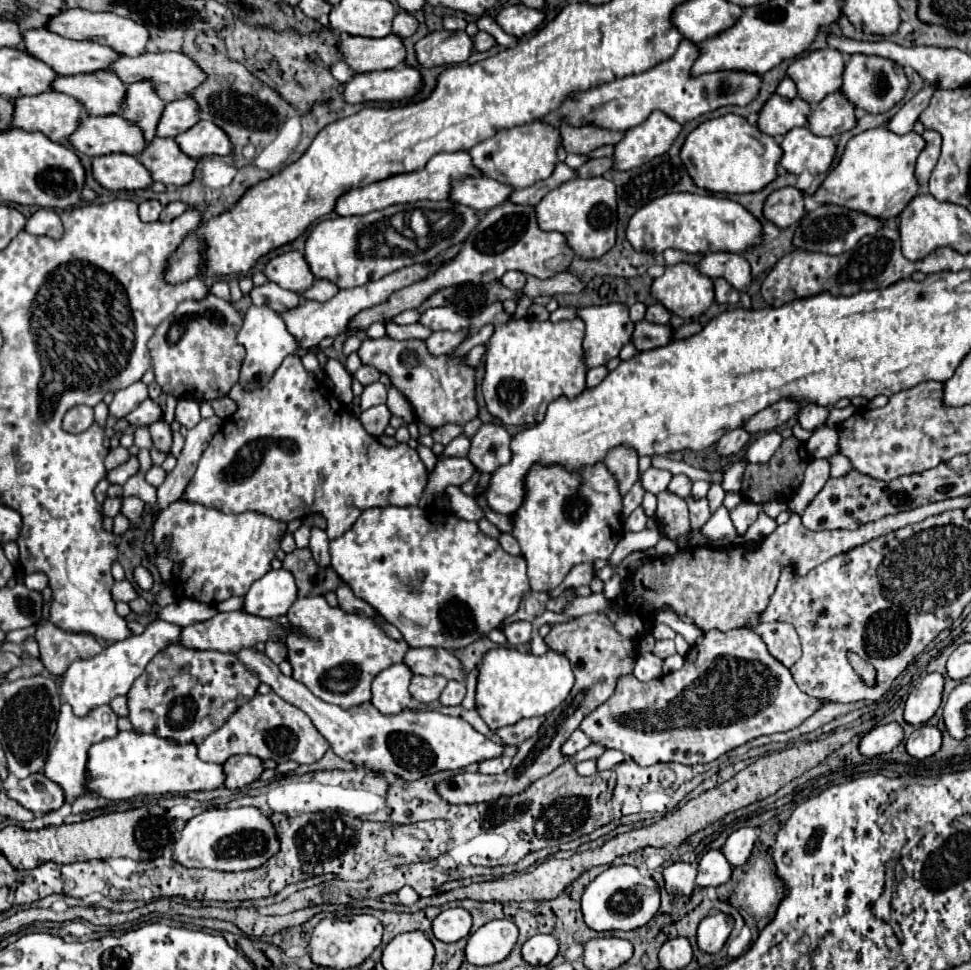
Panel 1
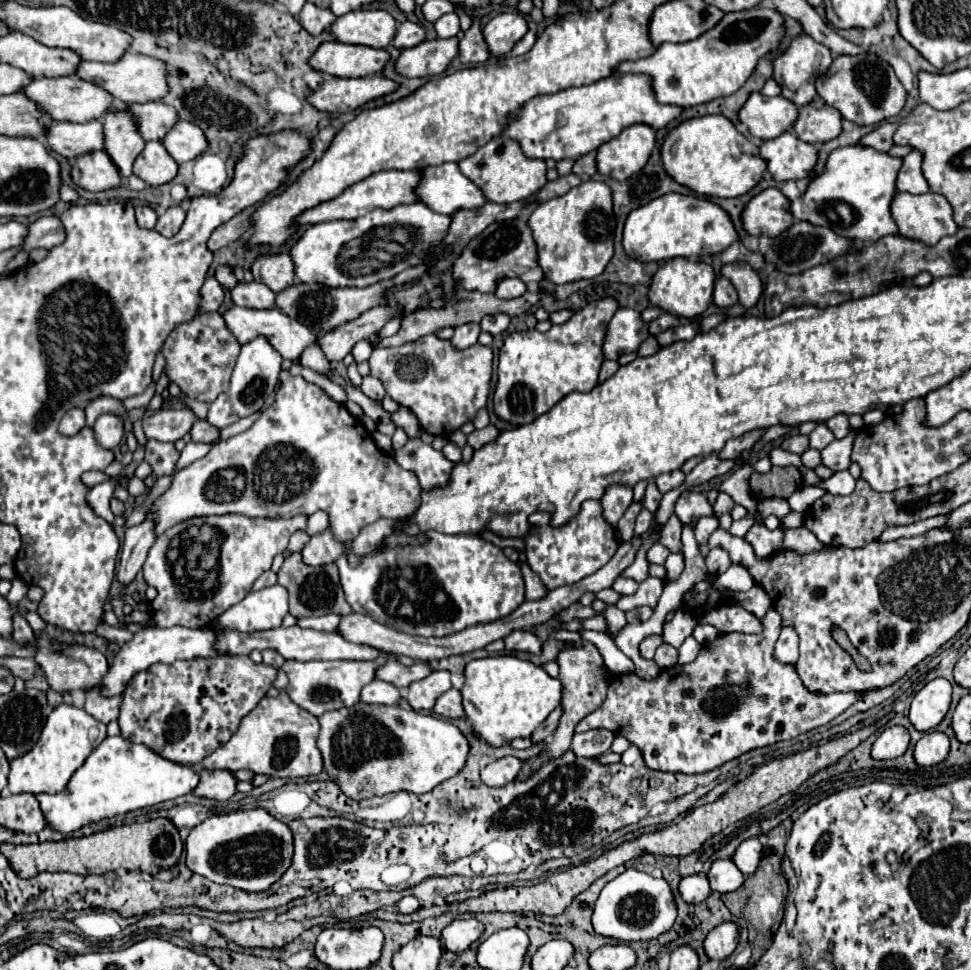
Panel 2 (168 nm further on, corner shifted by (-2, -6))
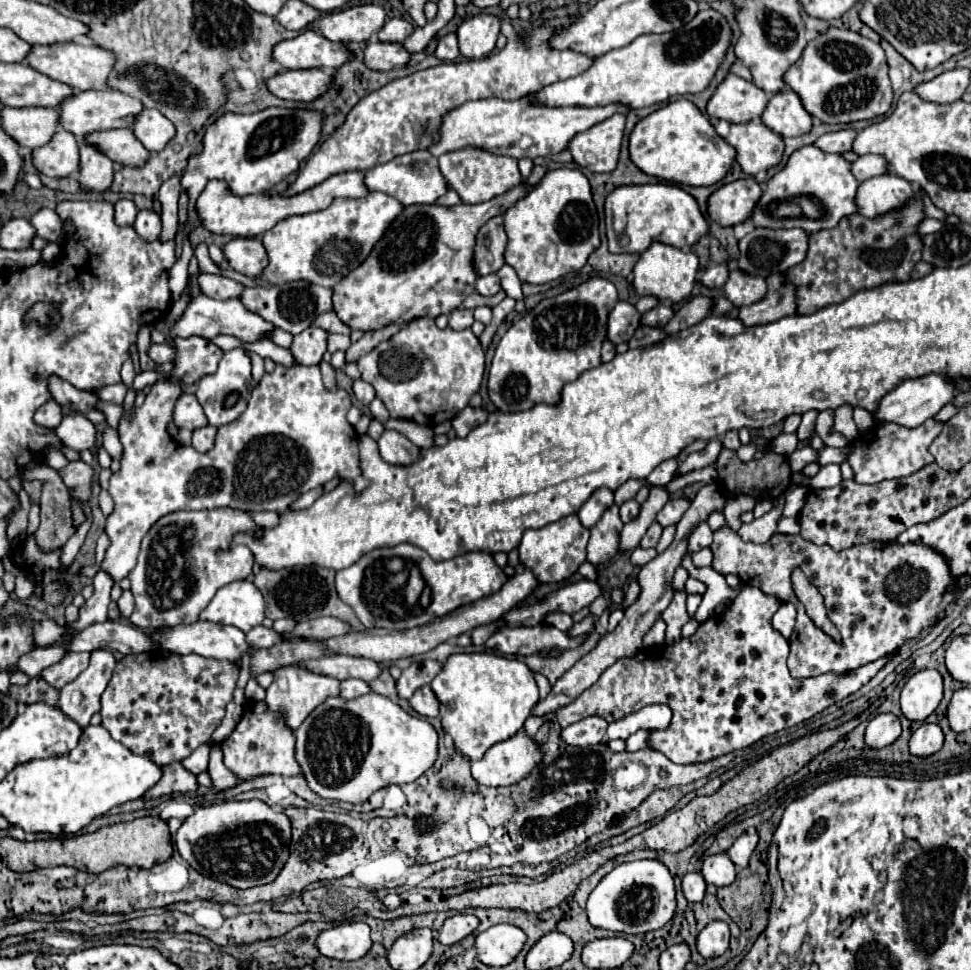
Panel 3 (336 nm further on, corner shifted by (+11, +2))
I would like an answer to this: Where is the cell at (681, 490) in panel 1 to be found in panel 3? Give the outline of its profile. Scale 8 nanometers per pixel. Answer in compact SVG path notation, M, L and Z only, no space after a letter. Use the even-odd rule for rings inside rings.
M681 497L681 499L671 499L667 501L667 505L657 513L657 521L667 527L667 525L677 525L679 519L683 517L683 513L687 511L689 507L689 499Z

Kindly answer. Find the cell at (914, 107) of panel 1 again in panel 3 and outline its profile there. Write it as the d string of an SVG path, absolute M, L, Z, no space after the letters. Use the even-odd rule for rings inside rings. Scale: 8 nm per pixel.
M843 129L843 131L827 133L827 135L819 137L815 141L815 145L819 149L823 149L825 153L845 153L845 151L851 151L855 137L857 137L857 129Z

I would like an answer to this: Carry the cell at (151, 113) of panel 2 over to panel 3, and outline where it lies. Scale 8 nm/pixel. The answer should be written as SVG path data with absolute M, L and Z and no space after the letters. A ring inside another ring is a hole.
M89 89L89 91L79 91L73 97L65 99L59 105L61 111L61 125L71 131L77 137L89 135L93 131L107 131L107 129L123 129L123 127L131 127L131 121L135 121L135 117L143 111L143 103L131 95L125 95L117 89Z

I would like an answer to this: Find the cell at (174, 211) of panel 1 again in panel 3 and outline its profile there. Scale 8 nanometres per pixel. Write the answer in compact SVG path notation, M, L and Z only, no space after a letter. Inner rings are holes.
M143 209L137 213L133 227L145 241L155 241L161 235L161 215L157 211Z

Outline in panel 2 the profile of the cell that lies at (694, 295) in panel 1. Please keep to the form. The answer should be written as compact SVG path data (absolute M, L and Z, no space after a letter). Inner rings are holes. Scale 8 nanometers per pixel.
M674 257L668 259L652 277L652 285L648 291L648 299L668 311L674 313L678 317L686 317L686 319L694 319L700 317L706 307L712 301L712 289L714 289L714 271L708 263L700 263L700 261L690 261L686 257Z

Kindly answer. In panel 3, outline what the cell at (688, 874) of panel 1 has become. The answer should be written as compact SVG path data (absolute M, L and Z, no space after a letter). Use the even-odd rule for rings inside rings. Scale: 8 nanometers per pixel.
M693 871L693 873L687 873L683 879L681 879L681 889L683 889L683 895L687 901L701 901L703 899L703 875L699 871Z

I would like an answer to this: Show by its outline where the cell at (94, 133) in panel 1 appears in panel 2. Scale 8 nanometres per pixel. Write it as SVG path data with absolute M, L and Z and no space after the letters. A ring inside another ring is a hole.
M58 121L48 125L44 137L50 151L70 161L78 155L90 153L92 149L104 149L104 129L100 121L88 121L88 123Z

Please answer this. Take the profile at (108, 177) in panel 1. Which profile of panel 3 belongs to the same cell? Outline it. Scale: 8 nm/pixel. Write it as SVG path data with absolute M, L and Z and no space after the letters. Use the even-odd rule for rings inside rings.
M59 129L53 139L33 151L35 167L47 177L69 177L79 173L79 143L73 133Z

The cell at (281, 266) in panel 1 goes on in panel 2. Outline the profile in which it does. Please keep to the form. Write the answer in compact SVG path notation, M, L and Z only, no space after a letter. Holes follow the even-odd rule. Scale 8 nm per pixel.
M276 253L276 255L260 255L252 267L250 267L254 281L268 285L274 293L280 289L286 289L294 283L292 273L292 259L288 253Z

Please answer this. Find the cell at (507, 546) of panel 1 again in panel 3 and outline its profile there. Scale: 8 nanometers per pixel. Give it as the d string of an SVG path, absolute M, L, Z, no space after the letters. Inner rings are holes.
M549 613L549 615L545 617L545 623L553 625L553 627L557 627L559 631L565 633L565 631L573 625L573 619L571 619L571 615L567 615L567 613Z

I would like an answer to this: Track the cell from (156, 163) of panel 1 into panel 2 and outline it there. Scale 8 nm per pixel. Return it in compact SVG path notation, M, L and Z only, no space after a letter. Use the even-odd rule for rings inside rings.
M146 141L142 153L134 161L134 173L148 185L164 185L178 173L178 163L164 149L162 141Z

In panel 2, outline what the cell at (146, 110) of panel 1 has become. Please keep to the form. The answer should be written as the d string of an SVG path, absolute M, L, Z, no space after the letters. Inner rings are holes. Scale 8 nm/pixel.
M106 113L104 115L104 151L118 167L120 177L132 175L132 161L144 149L144 139L132 121L132 113Z

